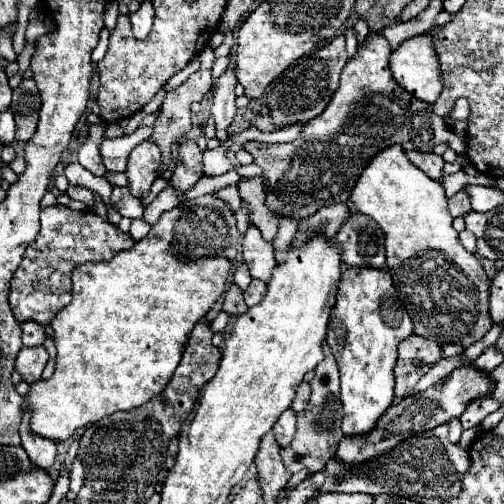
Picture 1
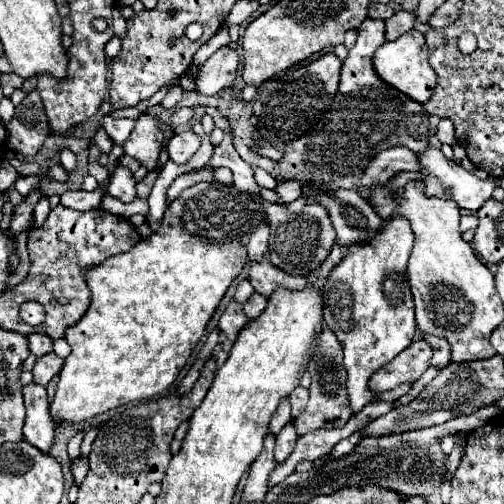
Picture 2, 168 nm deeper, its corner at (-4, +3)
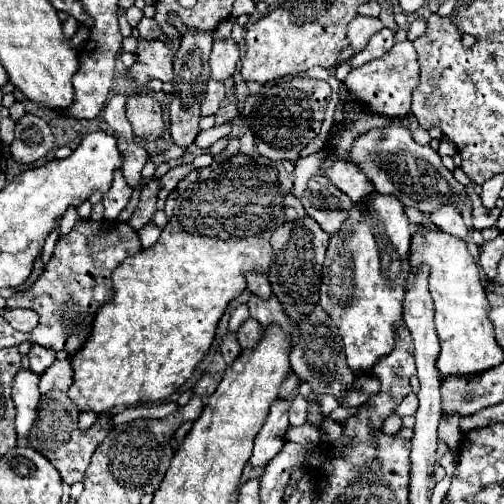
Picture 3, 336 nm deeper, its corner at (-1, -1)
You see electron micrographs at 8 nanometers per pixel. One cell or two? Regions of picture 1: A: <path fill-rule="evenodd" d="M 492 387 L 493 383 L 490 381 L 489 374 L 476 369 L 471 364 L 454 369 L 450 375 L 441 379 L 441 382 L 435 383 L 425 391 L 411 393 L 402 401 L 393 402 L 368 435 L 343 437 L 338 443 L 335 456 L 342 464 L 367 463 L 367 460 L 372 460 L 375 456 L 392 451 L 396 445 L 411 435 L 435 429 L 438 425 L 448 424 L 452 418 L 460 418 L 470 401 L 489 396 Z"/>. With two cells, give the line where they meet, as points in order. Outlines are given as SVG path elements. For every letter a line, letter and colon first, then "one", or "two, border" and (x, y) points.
A: one

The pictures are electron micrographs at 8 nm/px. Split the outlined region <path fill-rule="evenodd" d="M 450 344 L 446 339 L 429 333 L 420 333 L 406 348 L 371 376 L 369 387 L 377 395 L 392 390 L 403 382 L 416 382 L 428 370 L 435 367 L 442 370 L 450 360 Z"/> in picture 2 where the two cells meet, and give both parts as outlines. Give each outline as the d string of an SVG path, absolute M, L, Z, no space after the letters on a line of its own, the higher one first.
M420 333L418 334L418 338L424 340L426 344L432 348L433 353L430 357L431 367L442 370L443 368L446 368L448 364L451 364L451 347L446 339L429 333Z
M415 338L412 344L386 364L386 367L374 372L369 387L379 395L400 386L403 382L416 382L428 367L431 367L432 353L432 348L424 340Z

